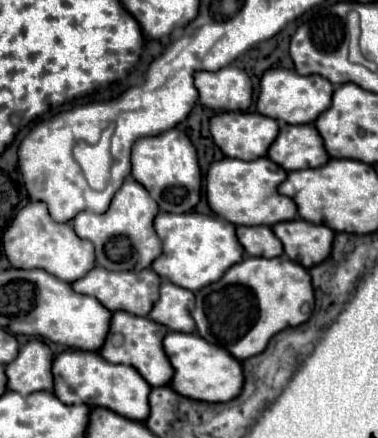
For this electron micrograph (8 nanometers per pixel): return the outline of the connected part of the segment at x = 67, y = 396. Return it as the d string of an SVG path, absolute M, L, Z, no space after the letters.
M65 350L53 360L53 376L55 376L55 394L65 404L83 402L91 408L105 406L125 418L139 422L149 416L151 386L137 370L133 370L133 366L105 362L105 358L101 358L99 352Z

